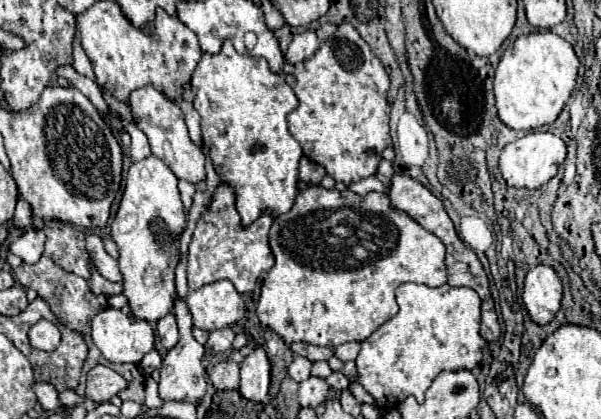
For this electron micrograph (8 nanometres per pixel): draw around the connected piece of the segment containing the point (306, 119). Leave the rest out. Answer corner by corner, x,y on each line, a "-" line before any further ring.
340,24
334,38
328,38
310,60
296,64
296,86
294,92
298,96
298,108
290,112
288,126
290,134
300,142
304,156
322,164
326,172
346,186
376,174
376,168
382,160
382,150
392,146
390,130
388,130
388,102
386,92
390,86
388,74
382,62
374,56
370,46
360,38
352,24

